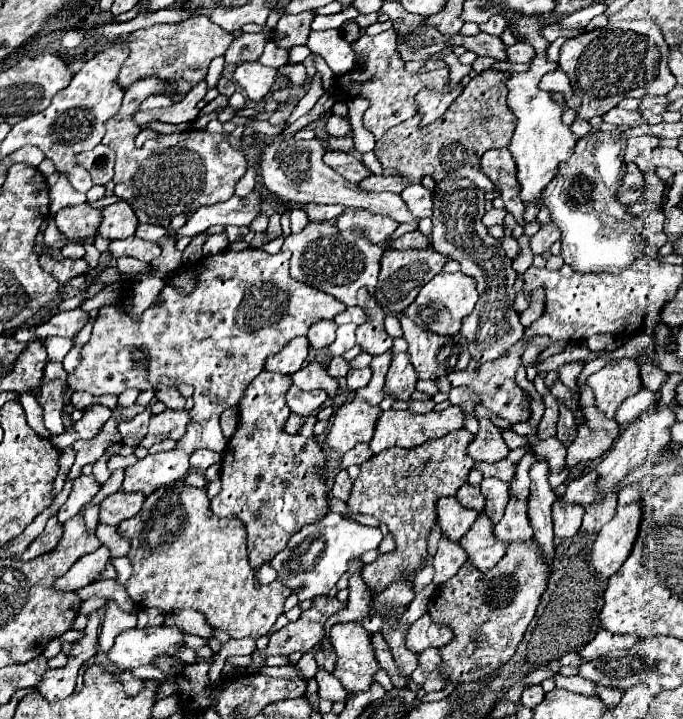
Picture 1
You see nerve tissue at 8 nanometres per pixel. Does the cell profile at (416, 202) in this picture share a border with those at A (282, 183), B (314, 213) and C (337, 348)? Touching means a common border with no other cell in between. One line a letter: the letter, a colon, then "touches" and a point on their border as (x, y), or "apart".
A: touches (408, 207)
B: apart
C: apart

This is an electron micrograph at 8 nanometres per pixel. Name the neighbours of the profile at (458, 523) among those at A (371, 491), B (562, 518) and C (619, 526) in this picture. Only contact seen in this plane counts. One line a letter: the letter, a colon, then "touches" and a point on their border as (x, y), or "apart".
A: touches (436, 504)
B: apart
C: apart

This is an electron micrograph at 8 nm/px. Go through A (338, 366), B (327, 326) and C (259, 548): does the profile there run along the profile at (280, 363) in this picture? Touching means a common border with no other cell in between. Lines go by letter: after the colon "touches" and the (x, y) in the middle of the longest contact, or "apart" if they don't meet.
A: apart
B: touches (309, 342)
C: touches (276, 372)

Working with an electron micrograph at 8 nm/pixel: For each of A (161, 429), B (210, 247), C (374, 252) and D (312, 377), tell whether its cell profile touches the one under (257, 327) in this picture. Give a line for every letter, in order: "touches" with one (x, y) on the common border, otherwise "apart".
A: touches (187, 426)
B: touches (215, 253)
C: touches (309, 285)
D: apart

